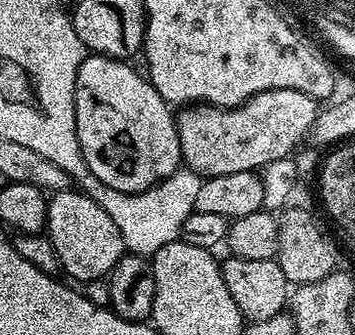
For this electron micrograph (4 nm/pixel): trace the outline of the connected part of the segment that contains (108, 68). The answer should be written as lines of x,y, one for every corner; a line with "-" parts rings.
86,54
75,77
75,93
83,97
83,123
89,126
87,135
87,158
91,173
112,191
139,193
171,177
182,166
181,146
177,132
175,111
166,103
148,78
133,68
132,62
112,59
106,55

